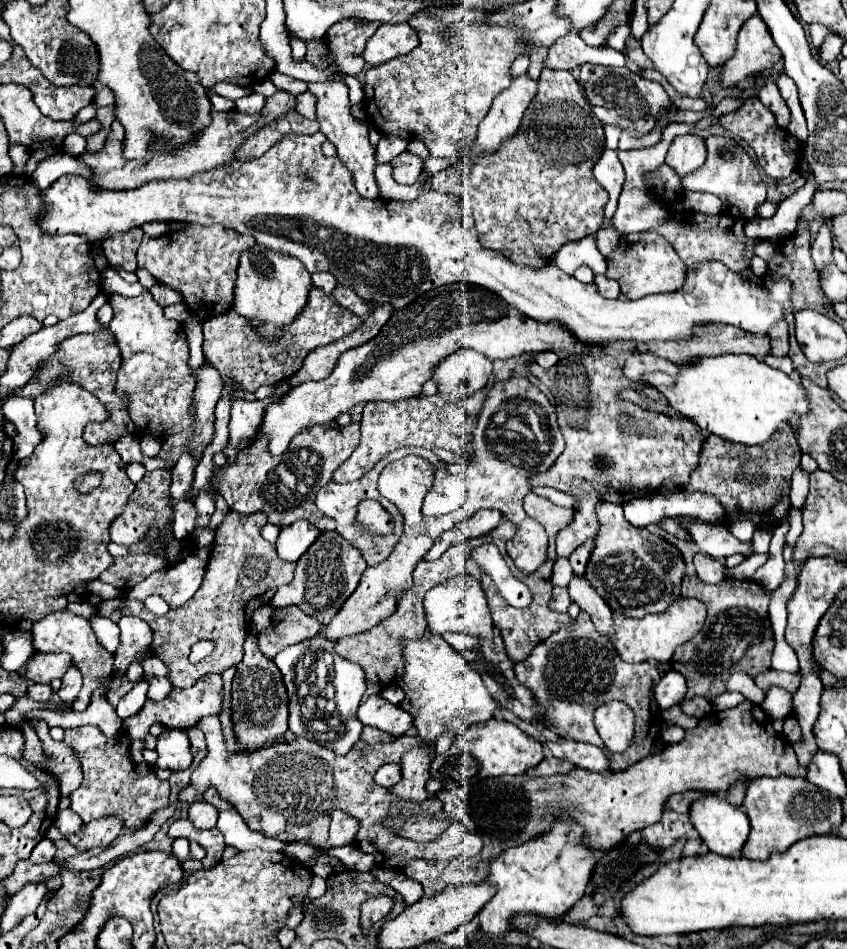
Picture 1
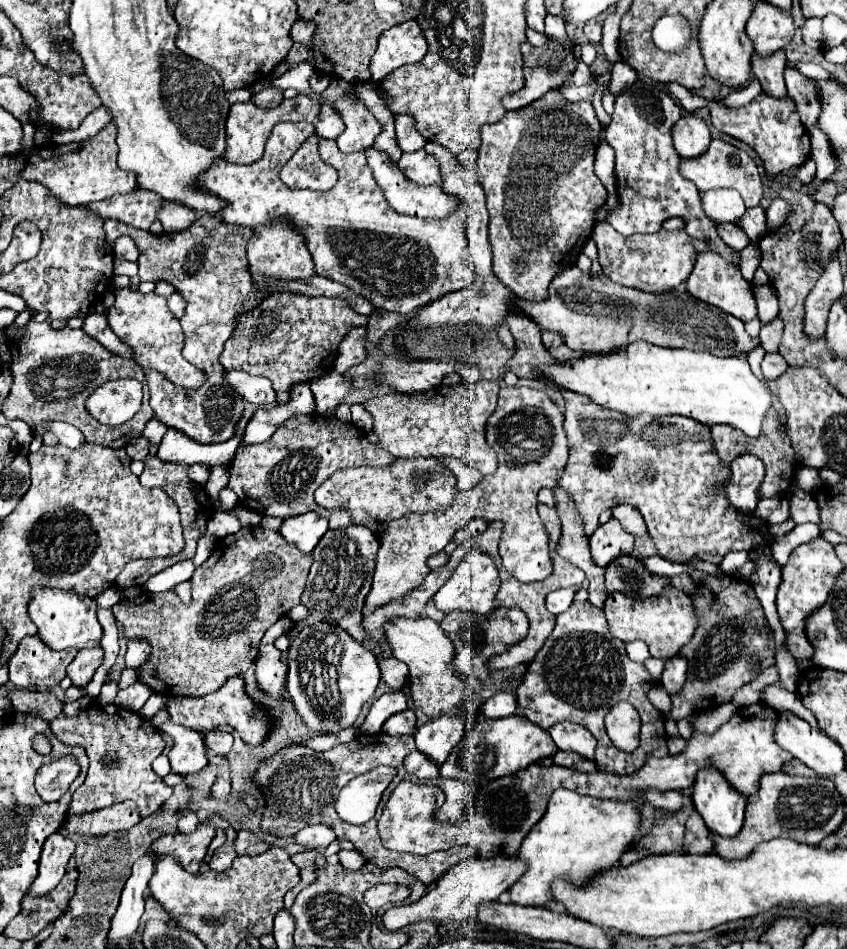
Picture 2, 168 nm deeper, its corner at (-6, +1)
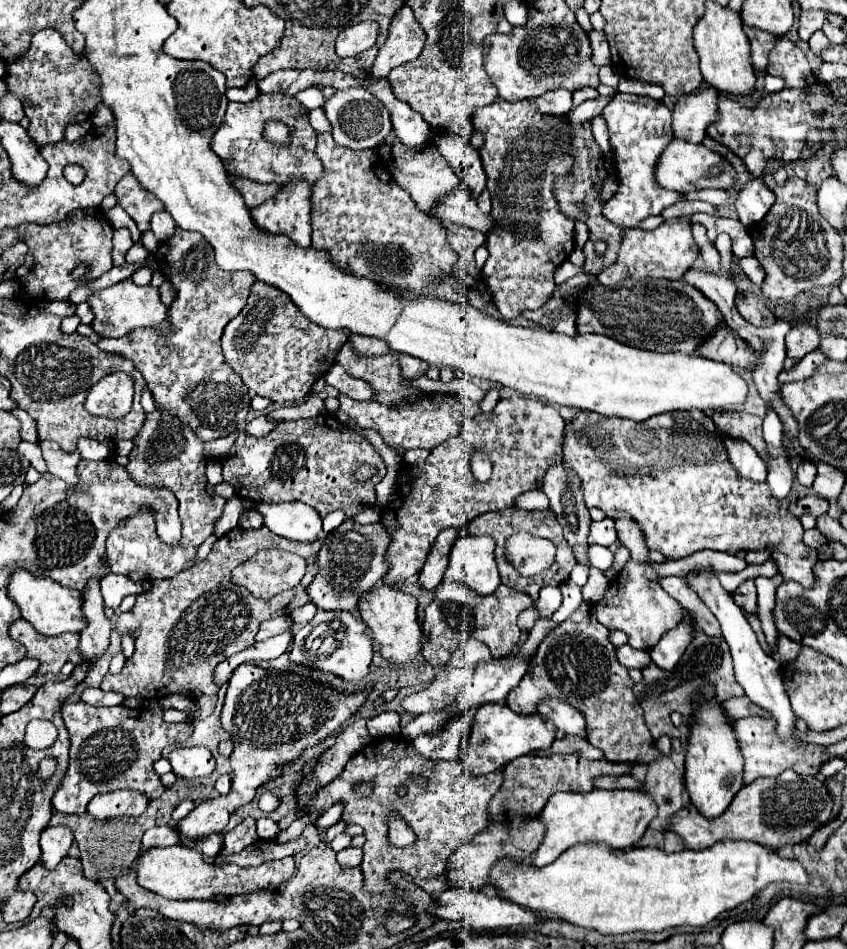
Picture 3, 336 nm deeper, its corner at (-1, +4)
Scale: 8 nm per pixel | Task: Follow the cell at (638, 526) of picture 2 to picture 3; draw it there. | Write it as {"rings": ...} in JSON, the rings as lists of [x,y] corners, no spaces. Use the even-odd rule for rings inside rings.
{"rings":[[[621,518],[615,528],[619,540],[631,550],[631,558],[625,564],[623,572],[609,584],[605,598],[599,600],[599,604],[595,604],[595,618],[609,630],[623,630],[629,636],[629,644],[633,648],[649,650],[659,642],[659,638],[667,630],[679,624],[679,620],[683,618],[683,608],[661,588],[659,576],[649,566],[649,548],[643,542],[643,534],[637,528],[637,524],[633,524],[631,518]]]}

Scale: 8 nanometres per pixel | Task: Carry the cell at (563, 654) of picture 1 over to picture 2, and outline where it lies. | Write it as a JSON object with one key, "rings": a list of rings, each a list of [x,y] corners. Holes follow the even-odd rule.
{"rings":[[[572,603],[572,607],[556,617],[556,627],[538,651],[536,659],[528,663],[526,681],[518,687],[518,705],[524,709],[526,719],[548,731],[562,721],[574,721],[584,725],[596,738],[595,762],[597,769],[614,775],[636,773],[648,757],[668,757],[666,731],[662,713],[648,701],[648,691],[654,687],[652,675],[644,665],[634,663],[626,655],[626,647],[620,639],[612,637],[604,611],[586,603]],[[630,701],[642,719],[640,747],[634,753],[618,751],[607,735],[604,715],[608,703]]]}

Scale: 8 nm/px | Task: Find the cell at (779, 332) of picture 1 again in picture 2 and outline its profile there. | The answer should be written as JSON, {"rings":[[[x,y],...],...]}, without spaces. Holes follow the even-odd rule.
{"rings":[[[774,319],[770,325],[766,325],[766,327],[760,329],[760,341],[762,341],[762,347],[764,347],[766,353],[778,351],[782,333],[784,333],[784,323],[782,323],[782,319]]]}

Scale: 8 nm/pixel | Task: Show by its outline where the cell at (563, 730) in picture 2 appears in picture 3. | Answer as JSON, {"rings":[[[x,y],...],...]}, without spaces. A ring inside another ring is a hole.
{"rings":[[[547,698],[539,702],[539,714],[551,718],[561,734],[579,734],[585,736],[585,716],[575,706],[567,702],[559,702],[555,698]]]}

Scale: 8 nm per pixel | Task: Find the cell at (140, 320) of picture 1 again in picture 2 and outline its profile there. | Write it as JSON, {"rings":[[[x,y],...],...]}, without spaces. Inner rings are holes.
{"rings":[[[118,289],[116,303],[108,311],[108,325],[118,335],[118,339],[132,347],[132,359],[144,369],[156,369],[164,377],[168,377],[176,387],[182,389],[196,389],[204,385],[204,371],[194,367],[182,357],[184,347],[184,333],[180,323],[172,317],[166,307],[166,299],[158,297],[156,293],[142,295],[132,289]]]}

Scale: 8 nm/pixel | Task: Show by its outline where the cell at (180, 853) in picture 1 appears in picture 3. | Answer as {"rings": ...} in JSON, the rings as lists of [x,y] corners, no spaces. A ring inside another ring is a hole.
{"rings":[[[183,800],[183,802],[173,810],[173,822],[183,820],[193,808],[195,808],[195,802],[193,802],[193,800]]]}

